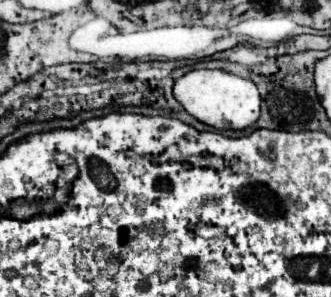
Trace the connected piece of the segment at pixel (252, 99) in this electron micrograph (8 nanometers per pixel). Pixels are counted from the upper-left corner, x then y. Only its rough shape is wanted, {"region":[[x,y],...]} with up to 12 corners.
{"region":[[196,69],[174,97],[214,129],[244,131],[260,117],[250,79]]}

